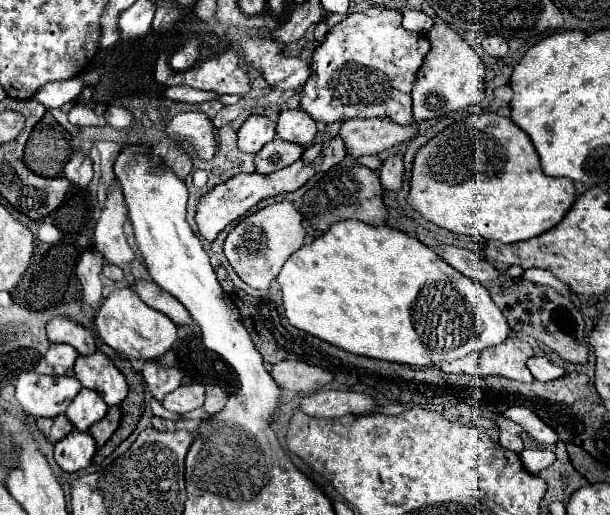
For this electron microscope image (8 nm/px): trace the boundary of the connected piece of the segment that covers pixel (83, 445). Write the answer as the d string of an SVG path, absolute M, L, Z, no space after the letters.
M73 431L69 437L55 443L55 461L65 473L75 473L91 465L95 451L97 449L89 433Z

